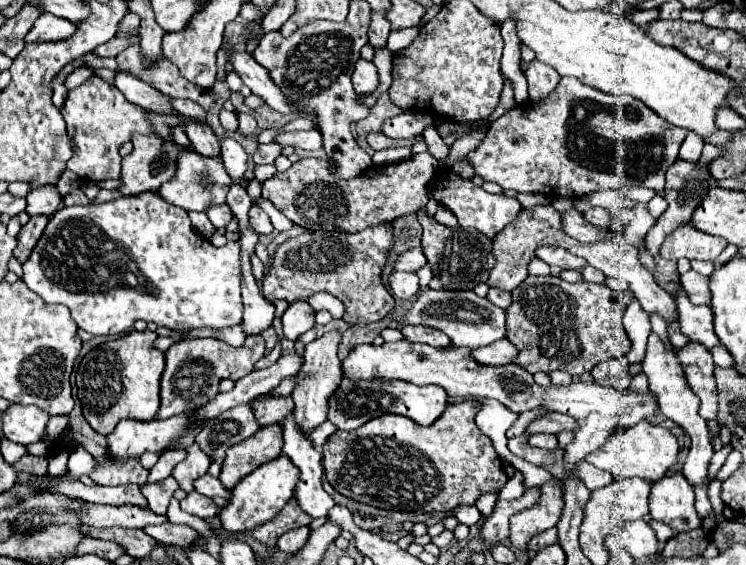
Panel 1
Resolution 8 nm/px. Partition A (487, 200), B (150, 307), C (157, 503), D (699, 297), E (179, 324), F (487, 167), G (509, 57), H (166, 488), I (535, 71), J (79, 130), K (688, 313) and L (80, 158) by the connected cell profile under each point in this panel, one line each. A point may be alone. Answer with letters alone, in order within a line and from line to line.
A
B E
C H
D
F
G
I
J L
K

